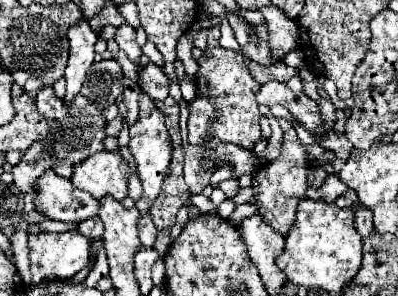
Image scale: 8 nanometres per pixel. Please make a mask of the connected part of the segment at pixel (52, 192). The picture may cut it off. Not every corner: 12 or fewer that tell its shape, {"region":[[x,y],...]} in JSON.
{"region":[[45,170],[33,204],[61,222],[95,216],[99,202]]}

